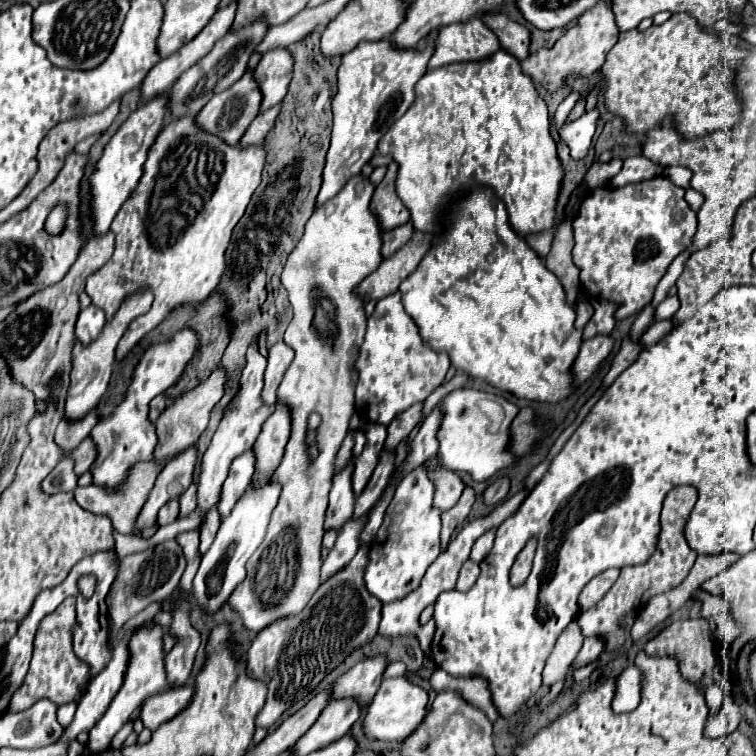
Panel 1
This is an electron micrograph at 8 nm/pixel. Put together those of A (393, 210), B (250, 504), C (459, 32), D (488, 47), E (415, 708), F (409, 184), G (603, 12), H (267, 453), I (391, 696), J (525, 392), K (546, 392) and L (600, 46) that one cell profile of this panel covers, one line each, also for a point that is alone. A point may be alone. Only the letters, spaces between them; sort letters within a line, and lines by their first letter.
A
B
C D
E I
F
G L
H
J K

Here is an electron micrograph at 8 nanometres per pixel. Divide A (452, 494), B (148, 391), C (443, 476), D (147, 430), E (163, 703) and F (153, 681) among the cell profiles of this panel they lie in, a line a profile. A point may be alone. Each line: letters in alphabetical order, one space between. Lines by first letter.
A C
B D
E
F

